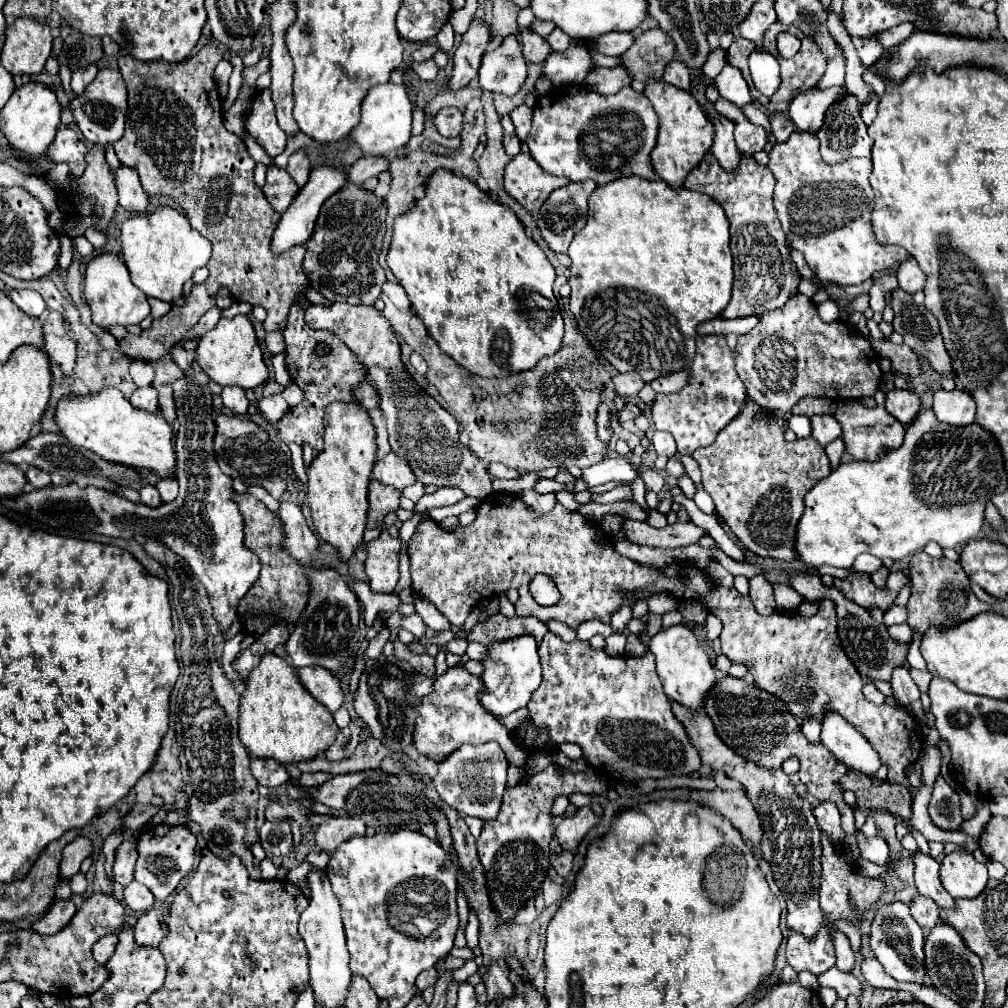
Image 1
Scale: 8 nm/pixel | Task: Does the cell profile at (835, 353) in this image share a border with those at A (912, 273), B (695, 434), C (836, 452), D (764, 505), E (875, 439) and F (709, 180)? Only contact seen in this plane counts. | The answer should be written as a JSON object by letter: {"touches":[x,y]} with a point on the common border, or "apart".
{"A":"apart","B":{"touches":[737,373]},"C":"apart","D":{"touches":[756,403]},"E":{"touches":[847,399]},"F":{"touches":[780,306]}}

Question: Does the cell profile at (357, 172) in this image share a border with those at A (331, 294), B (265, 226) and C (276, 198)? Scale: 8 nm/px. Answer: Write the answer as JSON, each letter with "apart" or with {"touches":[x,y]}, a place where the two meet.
{"A":{"touches":[354,184]},"B":"apart","C":"apart"}

